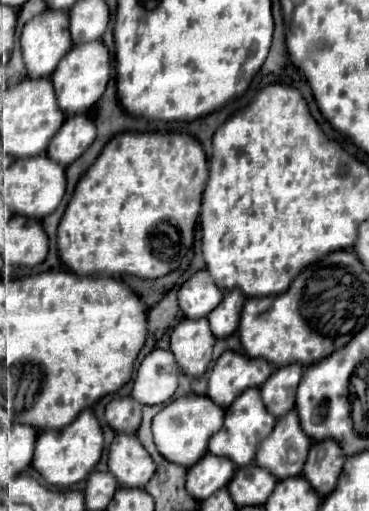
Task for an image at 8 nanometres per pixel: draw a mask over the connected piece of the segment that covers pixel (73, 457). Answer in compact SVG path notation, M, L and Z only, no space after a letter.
M84 410L64 430L44 430L38 434L32 466L48 484L58 488L68 488L84 480L94 470L94 466L100 462L102 450L104 450L104 438L100 424L90 410Z

